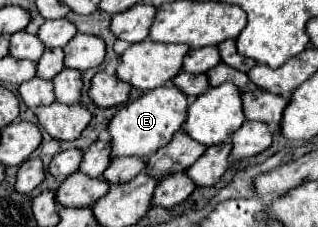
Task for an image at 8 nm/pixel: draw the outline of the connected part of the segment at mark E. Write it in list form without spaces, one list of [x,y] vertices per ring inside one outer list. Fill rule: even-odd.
[[[164,85],[154,91],[146,91],[136,101],[122,105],[108,125],[112,159],[116,157],[148,159],[150,155],[154,155],[160,147],[170,143],[172,135],[182,127],[182,123],[186,121],[186,109],[188,97],[184,97],[174,85]]]

